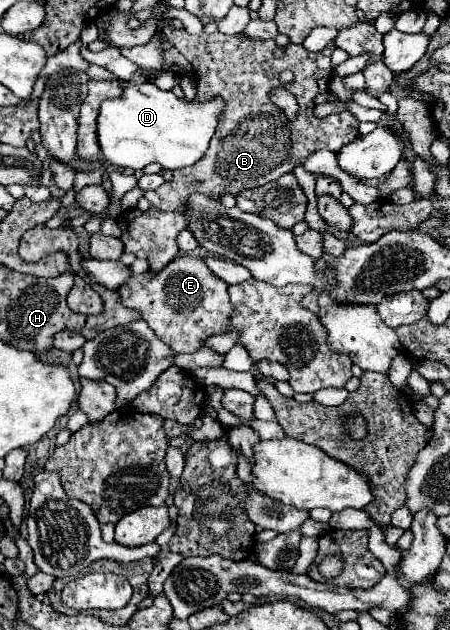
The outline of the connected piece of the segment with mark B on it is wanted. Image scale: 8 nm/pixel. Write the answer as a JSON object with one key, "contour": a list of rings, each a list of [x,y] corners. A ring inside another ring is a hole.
{"contour":[[[164,26],[162,32],[194,66],[198,90],[196,98],[208,100],[208,96],[214,94],[220,94],[222,98],[226,96],[228,110],[224,110],[224,116],[220,118],[220,128],[212,136],[208,152],[196,164],[192,164],[192,168],[182,168],[180,172],[174,172],[172,182],[164,182],[160,188],[144,192],[152,204],[146,212],[134,208],[124,210],[116,218],[116,224],[122,230],[120,238],[126,246],[124,250],[138,258],[146,258],[152,272],[158,272],[158,268],[164,268],[178,256],[176,236],[188,224],[184,202],[188,202],[190,194],[202,192],[208,198],[220,200],[222,194],[238,196],[244,188],[264,186],[266,182],[278,180],[282,174],[292,172],[296,166],[304,164],[304,160],[316,150],[338,152],[340,146],[352,142],[358,136],[360,124],[350,112],[330,114],[324,118],[314,114],[314,98],[328,90],[332,76],[330,54],[336,48],[334,42],[330,42],[320,52],[308,52],[302,44],[288,44],[286,48],[280,48],[274,40],[240,40],[240,36],[226,36],[221,32],[212,36],[192,36],[186,30],[174,26]],[[280,70],[290,70],[294,74],[294,82],[288,84],[300,106],[294,120],[288,120],[286,114],[268,96],[272,88],[280,85]]]}

